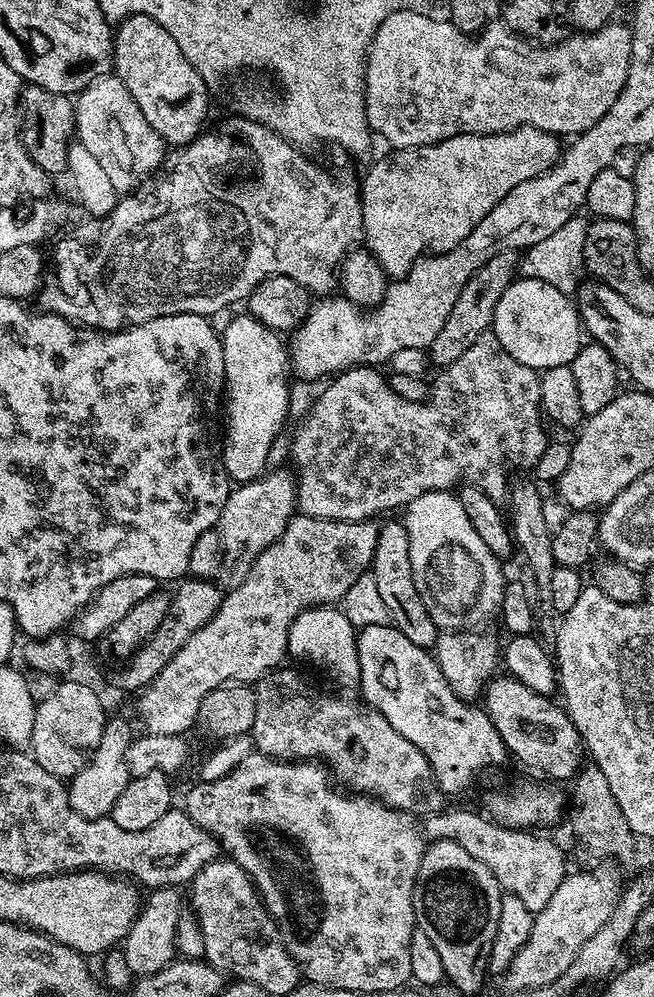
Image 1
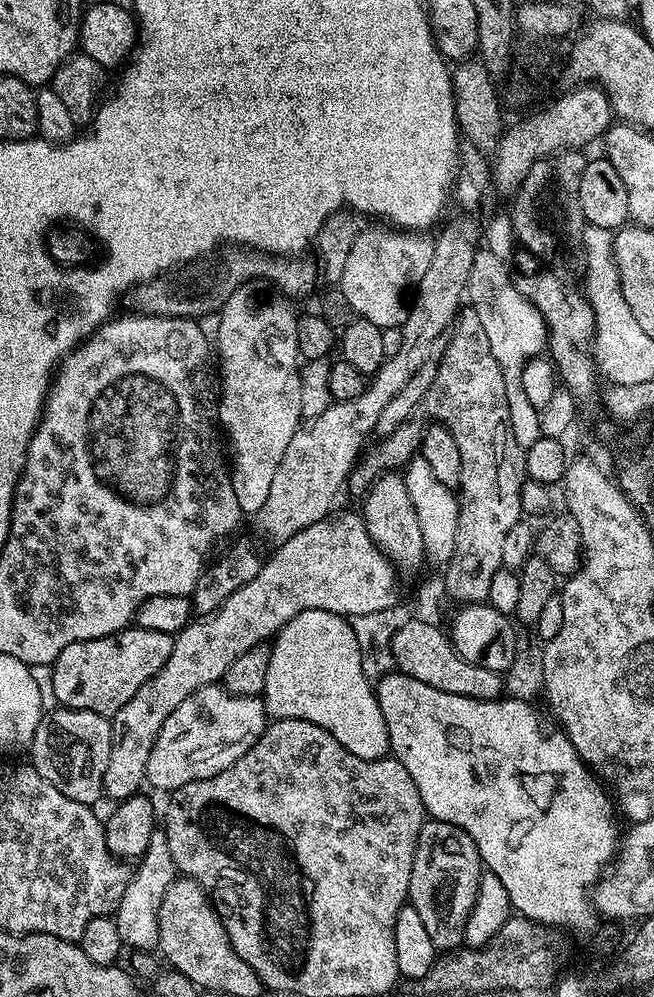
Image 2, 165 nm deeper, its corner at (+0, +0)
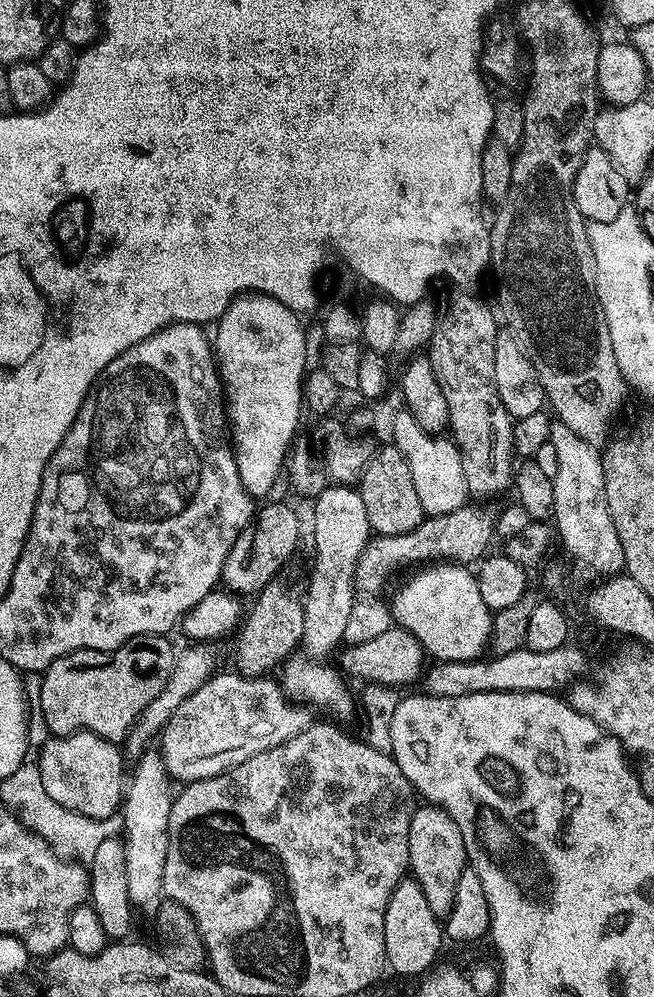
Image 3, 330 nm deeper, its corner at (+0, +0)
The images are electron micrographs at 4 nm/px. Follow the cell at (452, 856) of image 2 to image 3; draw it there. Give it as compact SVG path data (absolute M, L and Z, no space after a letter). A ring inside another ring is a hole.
M425 803L423 807L417 807L412 813L408 866L411 879L422 886L422 894L426 894L430 910L444 918L452 909L454 890L458 888L458 878L462 878L462 870L468 864L468 855L462 842L462 830L458 830L458 822L454 822L446 810L434 804Z

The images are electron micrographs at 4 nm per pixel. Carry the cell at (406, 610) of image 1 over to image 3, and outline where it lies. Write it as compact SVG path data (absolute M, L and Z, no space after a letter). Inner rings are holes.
M391 442L385 444L385 448L377 447L368 459L364 473L358 481L358 489L363 505L366 506L366 516L369 519L371 531L378 536L397 536L414 530L424 520L426 513L422 510L422 502L418 499L418 490L414 487L414 478L410 475L410 466L402 450L398 450Z

